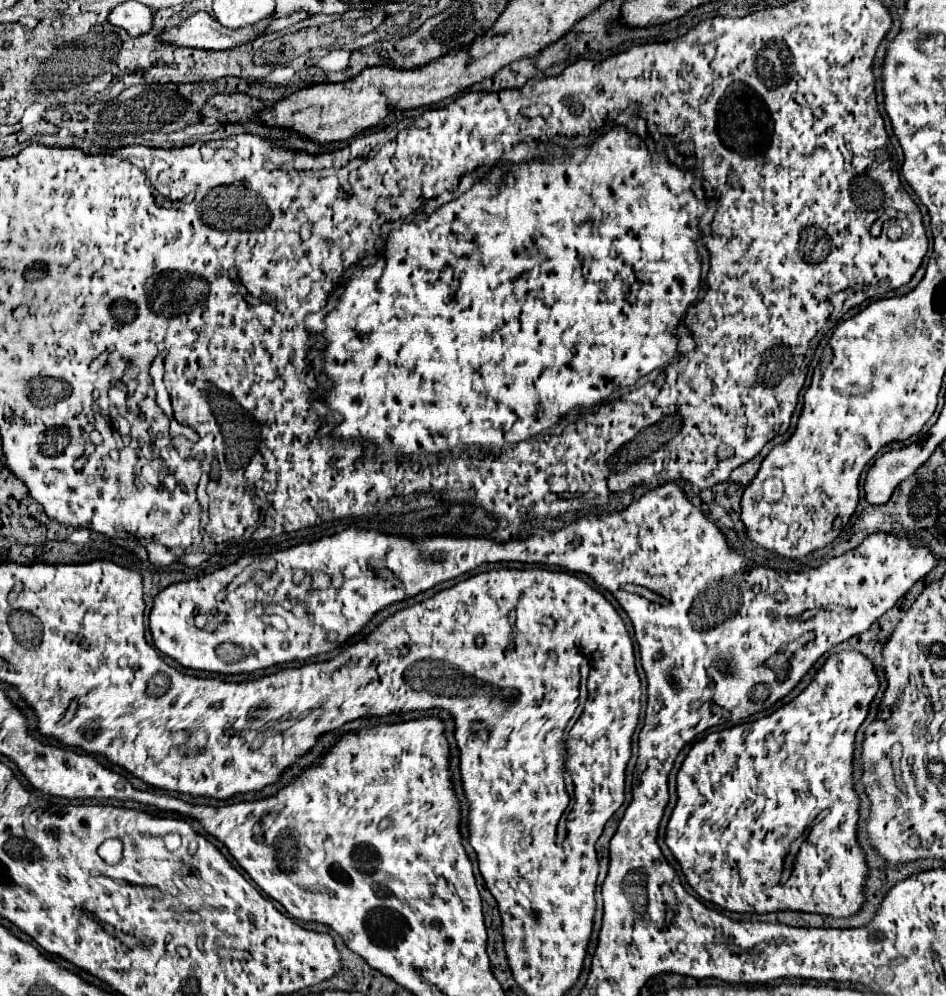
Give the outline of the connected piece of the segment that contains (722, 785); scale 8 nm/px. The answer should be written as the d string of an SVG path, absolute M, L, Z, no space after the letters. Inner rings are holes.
M855 650L837 652L825 660L809 686L789 704L765 718L709 732L691 746L677 774L677 804L667 822L665 844L689 886L703 900L731 912L767 914L801 910L835 918L847 918L863 906L867 861L857 843L860 816L851 782L851 760L855 730L865 720L877 686L873 664L863 654ZM821 810L829 812L811 828L807 840L801 840L793 865L788 867L791 876L781 883L781 864L789 842L799 838Z

